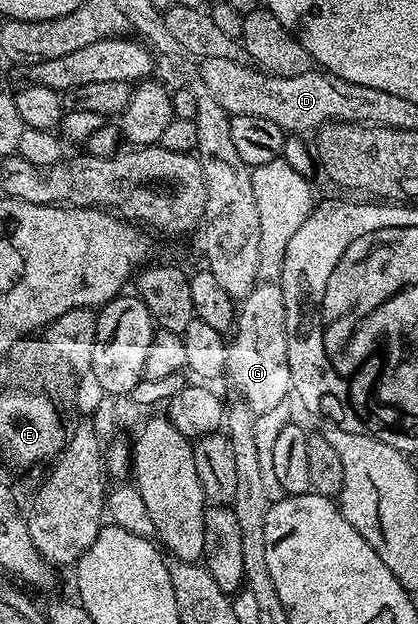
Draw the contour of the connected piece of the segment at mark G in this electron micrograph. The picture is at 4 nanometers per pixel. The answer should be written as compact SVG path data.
M258 283L250 294L242 299L235 319L234 338L229 342L227 379L255 414L269 412L284 405L292 391L290 361L287 360L286 309L278 283Z

